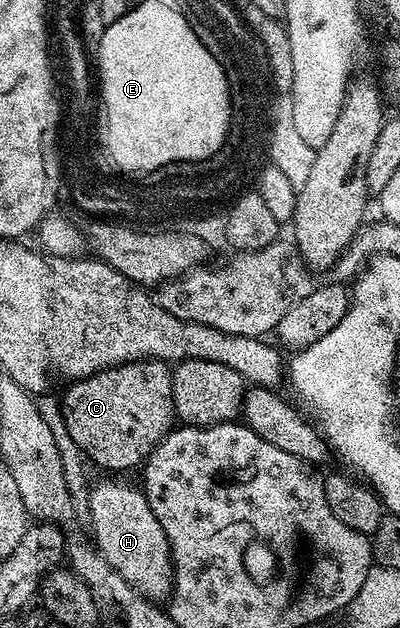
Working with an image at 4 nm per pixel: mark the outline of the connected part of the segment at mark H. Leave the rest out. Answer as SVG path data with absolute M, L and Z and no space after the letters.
M106 480L90 488L90 498L88 529L94 535L92 544L98 555L119 572L139 596L151 602L165 601L172 592L174 561L170 558L168 538L156 514L152 514L152 506L148 506L146 493L138 486L129 488L126 484Z

